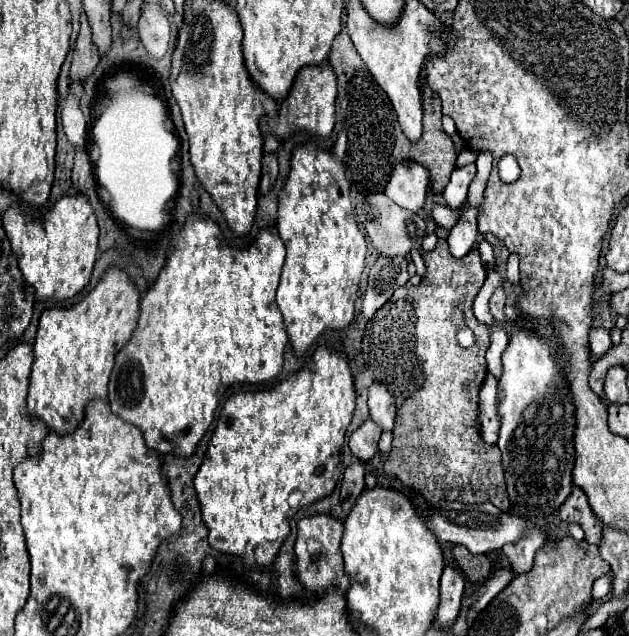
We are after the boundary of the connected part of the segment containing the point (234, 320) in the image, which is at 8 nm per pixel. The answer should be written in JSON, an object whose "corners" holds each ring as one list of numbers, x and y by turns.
{"corners":[[190,213,186,217,184,225,172,235,170,243,172,243,172,249,170,249,168,257,166,257,166,265,162,267,160,275,150,285,146,295,140,299,140,321,138,321,138,327,136,327,132,339,116,355,116,365,112,369,110,385,108,385,108,401,112,405,112,411,120,419,124,419,128,423,134,423,134,425,138,425,142,429,146,445,150,449,156,449,162,455,174,453,174,455,180,455,180,457,188,457,188,455,194,453,198,441,208,431,208,427,210,427,210,423,214,419,214,411,216,411,224,391,230,385,236,385,236,383,264,383,264,381,274,379,282,371,282,363,284,363,282,355,284,355,284,347,288,343,288,335,286,335,282,313,280,313,274,297,276,297,276,287,278,287,278,281,280,281,280,271,282,271,282,265,284,265,286,249,284,249,284,243,280,239,280,235,276,231,272,231,270,227,258,231,256,239,252,241,254,245,246,245,244,249,228,245,228,241,222,235,218,223,214,219,210,219,206,215,198,215,198,213]]}

